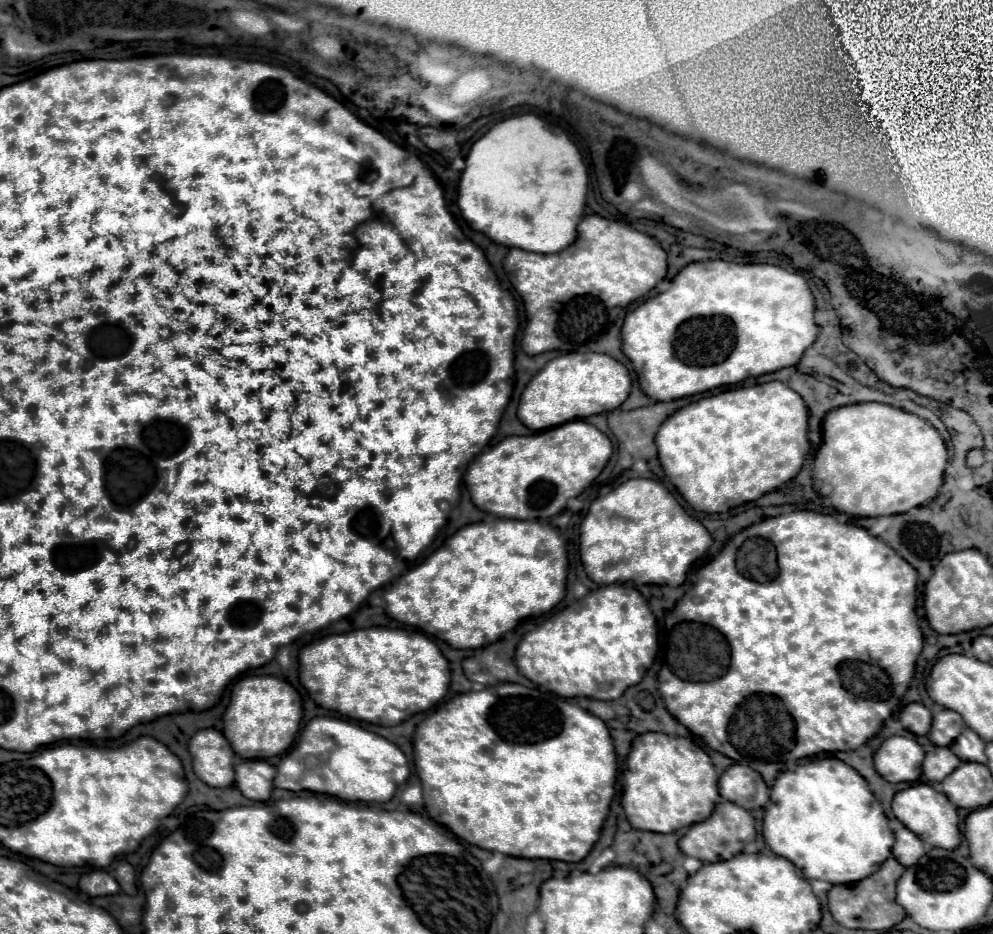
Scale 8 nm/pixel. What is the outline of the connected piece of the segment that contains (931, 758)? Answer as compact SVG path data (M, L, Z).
M934 748L926 754L922 772L930 782L942 782L950 772L958 768L960 760L950 748Z

